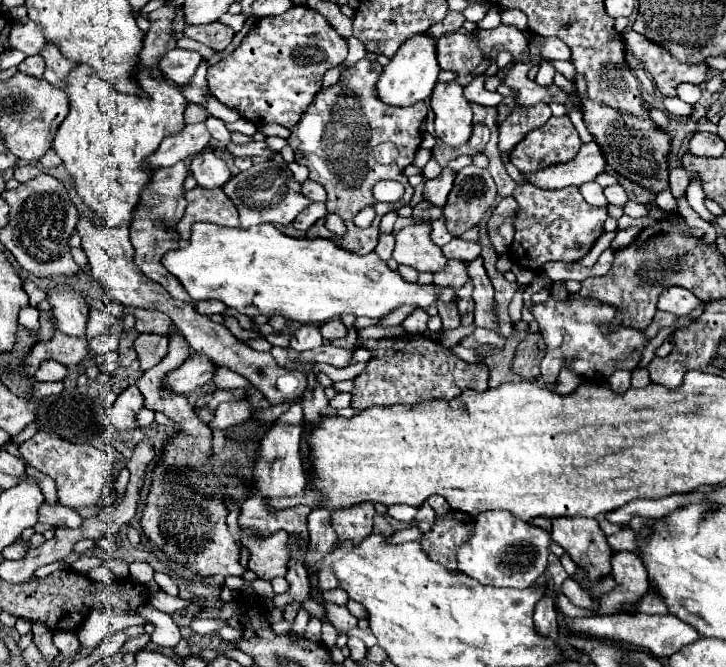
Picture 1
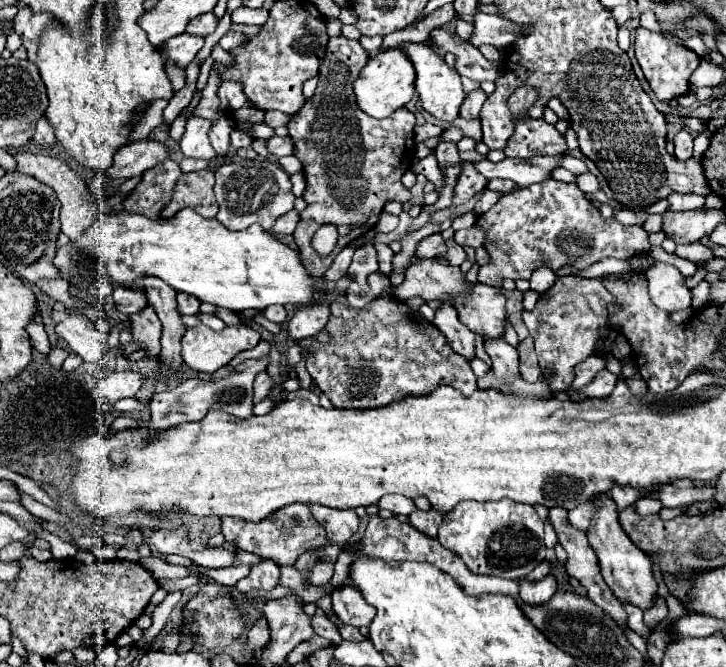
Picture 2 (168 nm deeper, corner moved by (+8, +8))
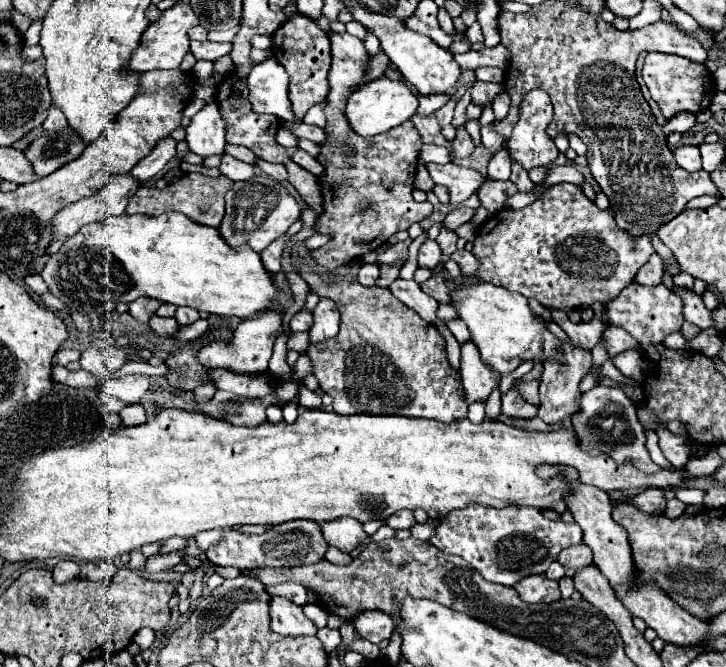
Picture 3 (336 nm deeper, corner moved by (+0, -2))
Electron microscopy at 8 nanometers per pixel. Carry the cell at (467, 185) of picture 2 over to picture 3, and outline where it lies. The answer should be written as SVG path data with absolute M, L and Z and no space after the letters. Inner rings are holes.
M492 181L484 183L478 189L478 197L482 207L486 207L490 213L496 213L504 207L504 201L516 193L516 185L512 181Z

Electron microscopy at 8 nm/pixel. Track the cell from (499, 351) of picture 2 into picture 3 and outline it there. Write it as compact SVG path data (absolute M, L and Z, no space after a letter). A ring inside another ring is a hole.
M518 381L512 383L510 391L502 395L502 413L506 413L508 417L534 417L536 415L536 407L530 405L522 395L520 395L520 389L516 387Z

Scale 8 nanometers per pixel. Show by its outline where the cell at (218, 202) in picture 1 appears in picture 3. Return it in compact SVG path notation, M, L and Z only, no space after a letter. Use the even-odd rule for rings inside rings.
M186 173L182 175L176 183L166 185L164 189L156 189L152 185L142 185L130 199L126 213L144 213L144 215L162 215L162 213L170 213L170 211L178 211L184 213L186 217L190 217L196 223L202 225L210 225L210 227L220 227L222 217L224 217L224 193L228 191L228 185L232 185L232 181L224 175L220 177L208 177L202 173Z

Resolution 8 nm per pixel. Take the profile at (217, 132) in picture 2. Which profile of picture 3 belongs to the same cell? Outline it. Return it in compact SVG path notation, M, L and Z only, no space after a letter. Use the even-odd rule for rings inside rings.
M228 153L222 155L222 163L218 169L222 171L222 175L226 175L232 181L246 181L246 179L252 179L256 175L256 167L252 167L240 159L234 159Z

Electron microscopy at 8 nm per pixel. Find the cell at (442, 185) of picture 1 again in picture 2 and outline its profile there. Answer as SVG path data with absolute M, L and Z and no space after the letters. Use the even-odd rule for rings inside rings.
M442 141L438 147L436 147L436 157L438 157L438 163L440 165L448 165L448 163L458 163L458 147L456 143L446 143Z

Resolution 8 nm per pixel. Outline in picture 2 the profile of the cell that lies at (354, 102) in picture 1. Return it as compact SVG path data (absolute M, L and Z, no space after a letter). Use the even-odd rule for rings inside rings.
M344 35L330 37L326 57L320 63L320 73L318 73L318 89L312 99L304 103L300 113L292 117L288 123L290 137L296 147L296 157L304 165L304 175L306 175L306 209L300 211L300 221L294 235L294 241L298 245L300 257L304 261L304 269L312 273L312 277L322 277L326 269L332 265L332 259L354 239L360 239L378 223L378 217L388 201L398 201L398 203L408 203L412 199L412 193L400 183L400 177L410 169L414 161L414 125L416 119L414 115L406 109L400 107L398 111L392 113L392 117L386 119L374 119L368 117L364 111L358 109L356 99L354 99L354 81L360 75L360 69L368 63L370 55L368 51L360 45L360 41L346 39ZM322 225L336 225L338 227L338 243L336 249L328 257L318 257L316 251L310 245L312 235L318 231Z

